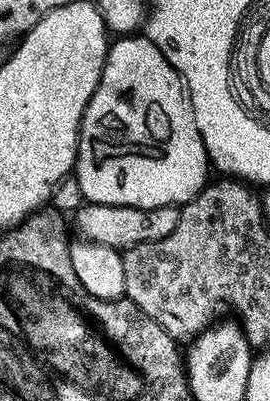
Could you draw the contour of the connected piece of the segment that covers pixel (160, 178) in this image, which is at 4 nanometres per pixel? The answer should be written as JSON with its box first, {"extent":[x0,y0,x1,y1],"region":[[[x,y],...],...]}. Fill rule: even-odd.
{"extent":[76,37,208,207],"region":[[[118,37],[109,44],[102,76],[82,115],[76,164],[82,198],[91,203],[110,199],[108,205],[129,207],[185,205],[196,198],[208,182],[204,141],[197,131],[190,98],[178,71],[150,39],[134,38],[138,37]],[[106,127],[110,127],[110,131],[118,131],[118,127],[122,127],[122,131],[146,131],[146,135],[106,135]]]}

